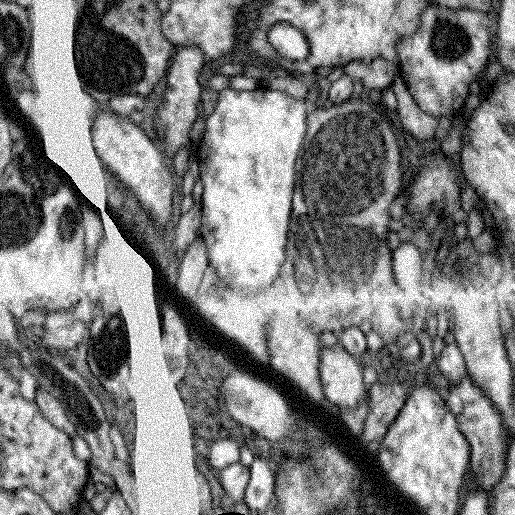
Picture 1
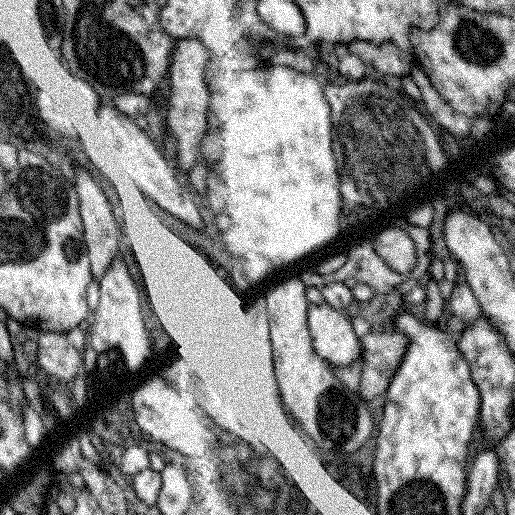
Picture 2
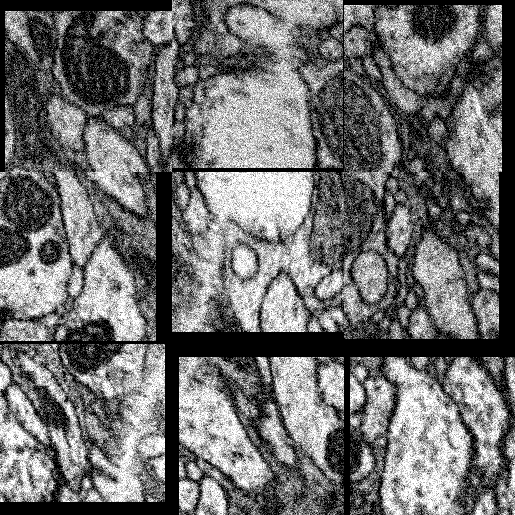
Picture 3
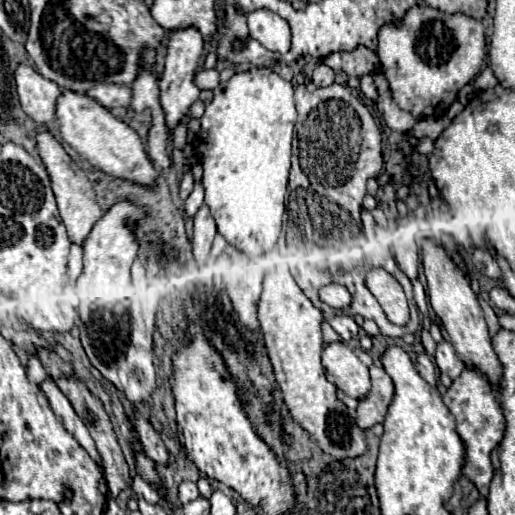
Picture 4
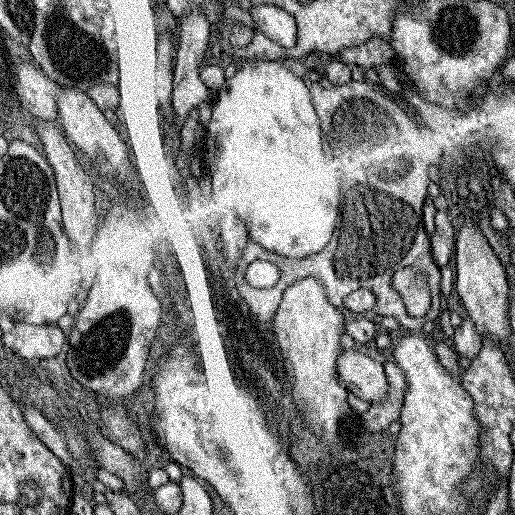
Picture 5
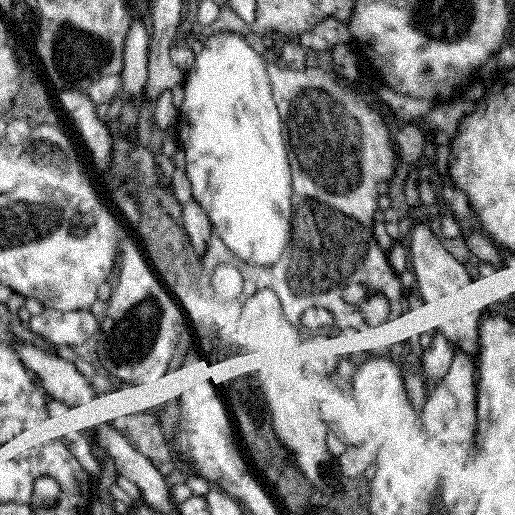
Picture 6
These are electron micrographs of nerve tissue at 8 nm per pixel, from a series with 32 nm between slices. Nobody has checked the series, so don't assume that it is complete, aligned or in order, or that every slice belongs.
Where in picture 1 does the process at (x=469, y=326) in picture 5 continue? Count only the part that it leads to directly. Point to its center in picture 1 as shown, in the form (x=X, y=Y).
(x=451, y=362)

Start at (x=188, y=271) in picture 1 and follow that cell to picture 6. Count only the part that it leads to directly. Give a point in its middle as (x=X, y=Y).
(x=198, y=223)

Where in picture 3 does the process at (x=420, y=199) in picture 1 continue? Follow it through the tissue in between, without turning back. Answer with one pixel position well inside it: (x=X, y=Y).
(x=419, y=167)

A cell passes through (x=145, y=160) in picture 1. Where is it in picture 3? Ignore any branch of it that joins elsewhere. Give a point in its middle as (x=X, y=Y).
(x=114, y=159)

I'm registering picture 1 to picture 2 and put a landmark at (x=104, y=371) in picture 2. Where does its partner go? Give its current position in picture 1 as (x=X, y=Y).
(x=112, y=332)

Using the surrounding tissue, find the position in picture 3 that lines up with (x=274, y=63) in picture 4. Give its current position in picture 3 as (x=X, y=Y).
(x=264, y=60)

